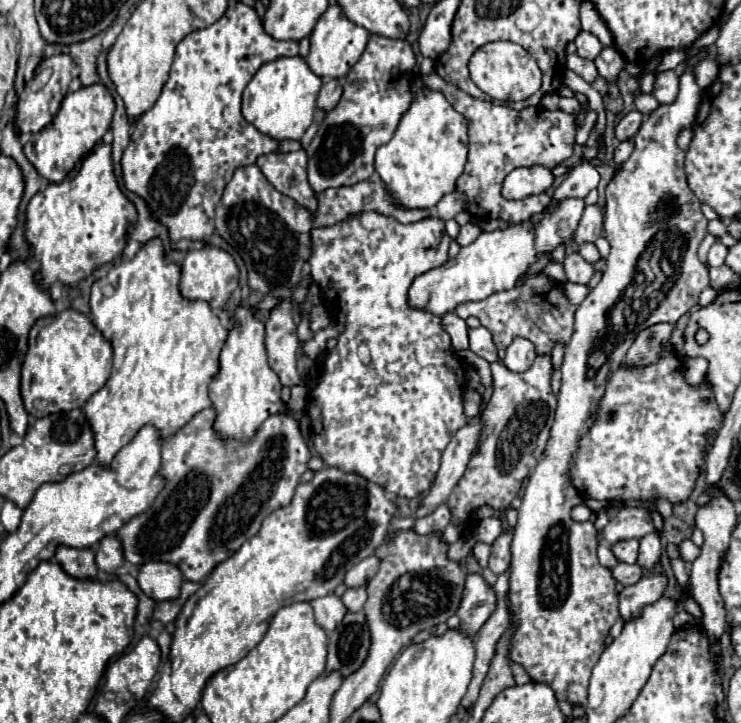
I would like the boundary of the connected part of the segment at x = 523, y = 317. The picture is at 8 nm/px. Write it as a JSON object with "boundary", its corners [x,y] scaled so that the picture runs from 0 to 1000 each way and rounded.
{"boundary":[[[710,378],[704,380],[702,391],[691,402],[677,402],[669,408],[661,408],[656,416],[634,416],[615,425],[615,436],[629,441],[634,436],[645,438],[650,452],[656,452],[664,461],[667,477],[672,483],[672,494],[680,494],[683,480],[696,469],[707,466],[721,474],[726,491],[742,491],[750,474],[767,474],[772,466],[775,452],[775,433],[777,422],[772,422],[758,400],[758,391],[742,386],[734,378]]]}

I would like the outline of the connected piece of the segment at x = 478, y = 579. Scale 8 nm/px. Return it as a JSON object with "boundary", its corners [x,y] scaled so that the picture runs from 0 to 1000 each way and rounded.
{"boundary":[[[632,793],[632,801],[626,806],[626,828],[621,831],[615,848],[621,853],[621,867],[640,881],[667,842],[669,842],[667,812],[659,809],[650,795]]]}

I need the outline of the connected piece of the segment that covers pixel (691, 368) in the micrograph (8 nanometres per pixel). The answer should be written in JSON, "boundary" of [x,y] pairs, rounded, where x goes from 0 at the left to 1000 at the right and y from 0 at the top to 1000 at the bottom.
{"boundary":[[[942,494],[942,497],[928,497],[928,499],[923,499],[920,508],[923,508],[923,524],[926,524],[926,530],[934,533],[934,535],[945,535],[955,502]]]}

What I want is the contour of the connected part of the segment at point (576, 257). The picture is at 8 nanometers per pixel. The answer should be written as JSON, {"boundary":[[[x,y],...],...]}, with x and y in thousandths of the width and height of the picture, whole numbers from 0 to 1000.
{"boundary":[[[780,347],[764,353],[761,372],[764,372],[764,383],[769,391],[794,391],[802,380],[802,367],[794,364]]]}

